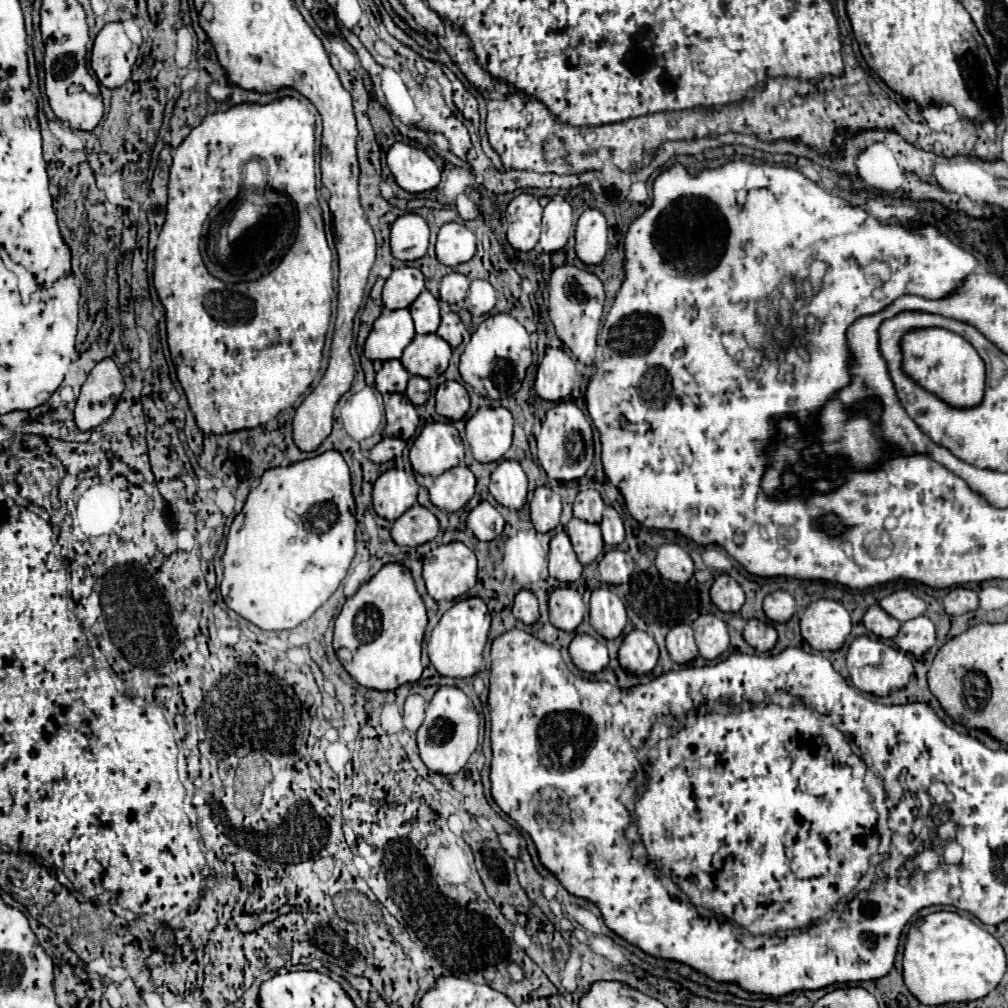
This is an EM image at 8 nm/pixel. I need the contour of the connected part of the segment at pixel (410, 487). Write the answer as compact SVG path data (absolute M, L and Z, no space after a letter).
M394 467L376 479L372 491L372 507L378 517L394 521L416 503L416 495L418 483L414 475Z

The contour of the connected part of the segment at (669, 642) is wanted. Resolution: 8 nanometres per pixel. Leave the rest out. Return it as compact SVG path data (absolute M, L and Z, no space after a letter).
M676 625L666 635L666 649L676 663L690 663L698 655L694 631L690 625Z

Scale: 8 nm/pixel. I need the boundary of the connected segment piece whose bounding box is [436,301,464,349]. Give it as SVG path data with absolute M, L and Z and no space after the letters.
M440 303L440 315L442 315L442 321L440 321L440 327L438 327L438 335L450 343L450 347L458 347L462 343L462 333L464 333L464 323L460 321L460 317L448 307L448 303Z

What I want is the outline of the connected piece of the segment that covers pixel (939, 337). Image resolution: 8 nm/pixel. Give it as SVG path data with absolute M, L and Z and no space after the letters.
M930 327L910 331L902 339L902 351L904 351L904 371L924 389L932 391L950 405L962 403L964 399L962 387L984 385L984 361L976 351L972 351L972 345L964 337L948 329Z

